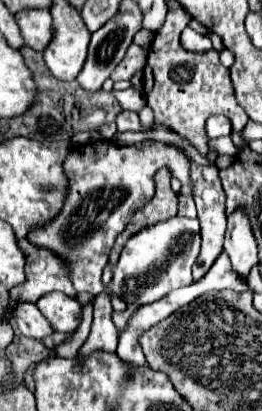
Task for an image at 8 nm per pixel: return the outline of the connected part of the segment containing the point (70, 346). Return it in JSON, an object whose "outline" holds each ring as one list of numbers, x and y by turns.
{"outline":[[85,304,85,306,83,306,83,322,81,322,79,330,77,330,69,340,65,340,63,344,59,344,59,346,55,348,55,356,63,356,63,358,73,358,73,356,77,356,79,348,85,344,85,340,87,340,87,336,89,336,91,318,93,318,93,304]]}

